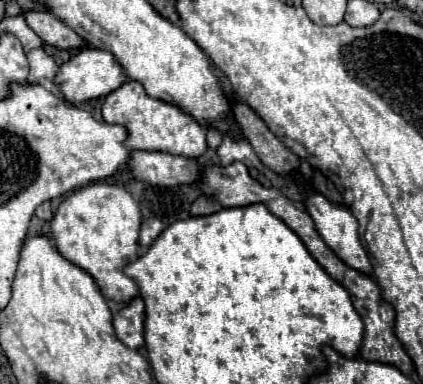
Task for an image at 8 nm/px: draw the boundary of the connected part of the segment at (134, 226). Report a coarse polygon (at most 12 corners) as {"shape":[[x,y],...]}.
{"shape":[[123,186],[69,194],[51,220],[59,254],[105,298],[139,294],[141,212]]}

